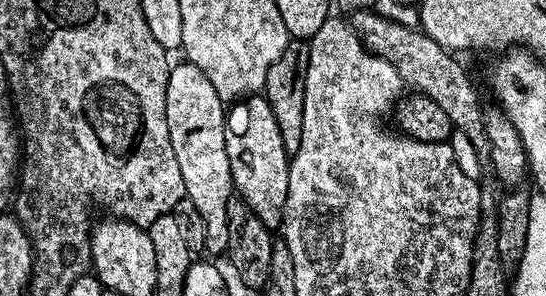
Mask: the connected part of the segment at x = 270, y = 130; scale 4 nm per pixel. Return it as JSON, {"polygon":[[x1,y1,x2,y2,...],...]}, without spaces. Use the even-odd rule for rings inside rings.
{"polygon":[[260,93,245,95,235,100,227,108,224,128,226,157,230,157,230,173,235,192,261,218,264,226,269,229,279,228,284,222,286,193,290,185,290,152,282,143,278,117,274,117,270,101]]}

